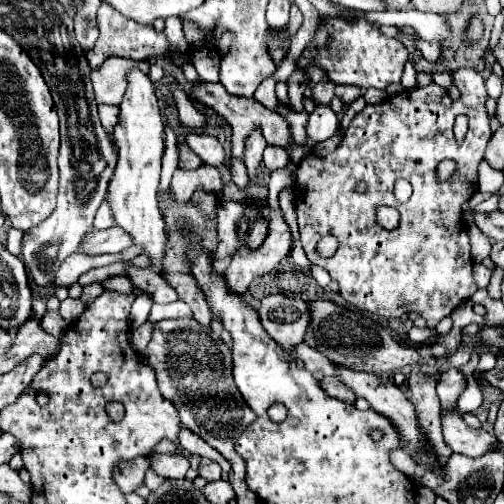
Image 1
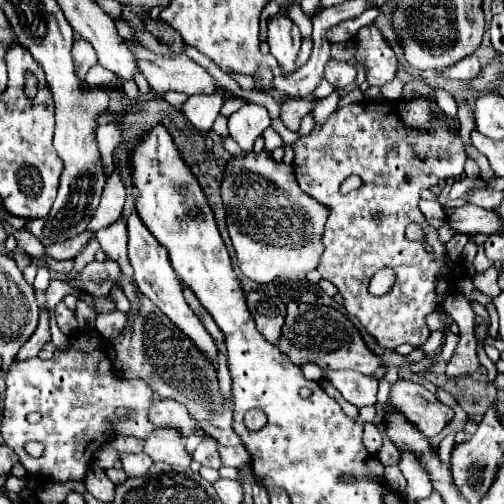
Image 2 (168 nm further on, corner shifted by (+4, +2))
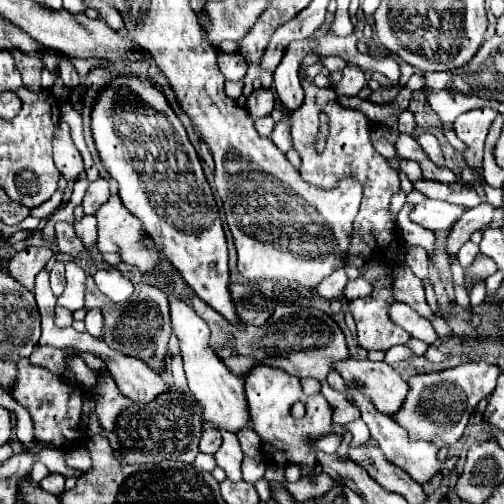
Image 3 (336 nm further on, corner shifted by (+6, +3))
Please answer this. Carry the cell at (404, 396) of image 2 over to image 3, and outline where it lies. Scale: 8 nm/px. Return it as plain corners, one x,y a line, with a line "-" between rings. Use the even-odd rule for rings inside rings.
345,359
341,363
335,363
333,371
337,371
345,385
363,383
365,395
373,401
373,405
385,413
393,415
399,411
401,403
407,395
407,383
405,379
387,363
373,363
369,359

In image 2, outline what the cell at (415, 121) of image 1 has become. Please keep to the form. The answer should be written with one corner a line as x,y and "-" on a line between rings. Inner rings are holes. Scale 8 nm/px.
423,96
411,100
379,100
379,102
363,100
363,104
351,104
339,108
335,114
329,116
325,126
313,128
305,138
293,144
295,148
293,168
299,188
307,192
307,196
329,208
325,232
321,238
323,254
319,258
317,270
321,278
335,284
335,288
343,296
345,310
357,316
363,328
369,334
373,334
379,346
383,348
393,350
405,342
411,346
423,346
431,336
425,318
427,314
437,310
437,306
445,298
445,294
437,292
439,274
443,274
447,284
455,284
459,278
465,276
463,258
447,258
447,248
439,240
437,230
427,222
427,218
419,210
419,200
423,190
437,186
439,180
457,178
463,172
467,152
461,136
453,132
453,124
455,120
451,116
435,114
433,102
-
353,174
361,176
365,186
355,192
341,194
339,192
341,182
-
377,212
383,212
381,220
373,220
-
411,222
423,226
425,242
411,242
405,238
405,228
-
379,268
393,268
397,274
397,282
393,290
387,292
385,296
373,296
369,292
369,280

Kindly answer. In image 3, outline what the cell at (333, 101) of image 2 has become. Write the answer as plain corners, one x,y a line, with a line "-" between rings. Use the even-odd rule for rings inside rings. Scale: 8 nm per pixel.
347,65
343,69
343,79
335,85
335,93
355,97
363,89
363,85
365,85
365,73
355,65

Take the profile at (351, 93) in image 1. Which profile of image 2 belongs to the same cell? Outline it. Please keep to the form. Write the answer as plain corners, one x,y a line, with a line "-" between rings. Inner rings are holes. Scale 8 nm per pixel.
329,60
325,64
325,78
335,86
335,88
345,88
355,80
355,66
339,60

